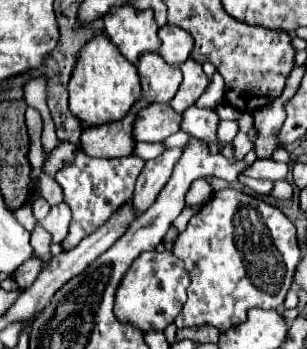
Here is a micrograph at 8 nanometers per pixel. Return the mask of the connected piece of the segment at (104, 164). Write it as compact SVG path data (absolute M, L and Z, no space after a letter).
M77 151L73 161L63 165L57 171L55 181L63 187L65 203L69 205L69 209L73 213L71 223L69 223L69 233L61 241L61 247L65 251L73 249L83 237L87 237L95 229L99 229L99 225L103 225L103 221L107 221L107 217L111 217L111 213L115 213L115 209L119 209L123 203L133 199L135 181L143 167L145 167L145 159L141 159L141 157L107 159L107 157L91 157L83 151Z

